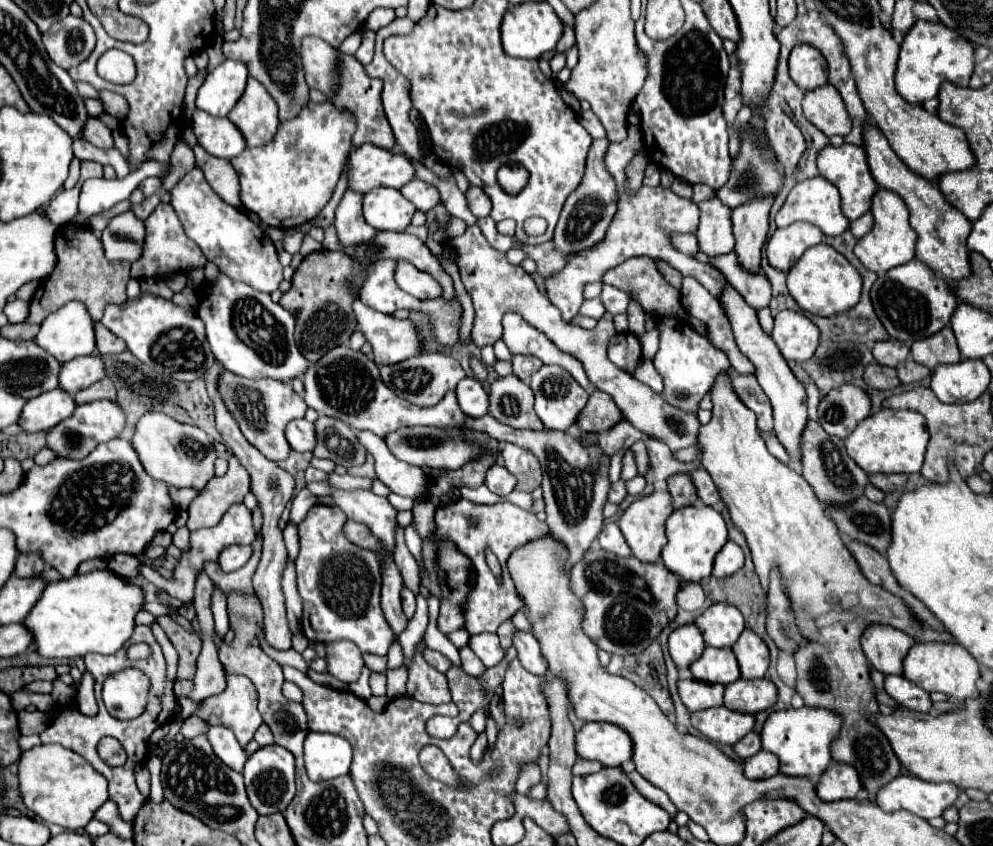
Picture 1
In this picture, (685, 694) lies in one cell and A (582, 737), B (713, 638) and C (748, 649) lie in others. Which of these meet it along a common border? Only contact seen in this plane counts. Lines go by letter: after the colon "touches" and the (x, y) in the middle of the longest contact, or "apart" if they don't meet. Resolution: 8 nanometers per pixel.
A: apart
B: apart
C: apart

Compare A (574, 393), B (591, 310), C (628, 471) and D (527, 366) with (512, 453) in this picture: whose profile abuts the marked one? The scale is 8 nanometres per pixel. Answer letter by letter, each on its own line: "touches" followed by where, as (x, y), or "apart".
A: apart
B: apart
C: apart
D: apart

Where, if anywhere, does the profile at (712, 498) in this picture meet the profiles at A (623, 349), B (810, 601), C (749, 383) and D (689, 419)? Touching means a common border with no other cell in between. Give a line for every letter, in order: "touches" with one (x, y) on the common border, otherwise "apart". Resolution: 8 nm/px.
A: apart
B: touches (712, 481)
C: apart
D: apart

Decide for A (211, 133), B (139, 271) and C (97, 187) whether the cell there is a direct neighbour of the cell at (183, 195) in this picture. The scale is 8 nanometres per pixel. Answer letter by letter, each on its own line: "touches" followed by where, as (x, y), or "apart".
A: apart
B: touches (186, 234)
C: apart

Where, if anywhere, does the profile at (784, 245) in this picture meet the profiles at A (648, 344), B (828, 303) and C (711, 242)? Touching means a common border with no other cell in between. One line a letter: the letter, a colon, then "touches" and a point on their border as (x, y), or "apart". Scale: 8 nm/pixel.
A: apart
B: touches (802, 254)
C: apart

